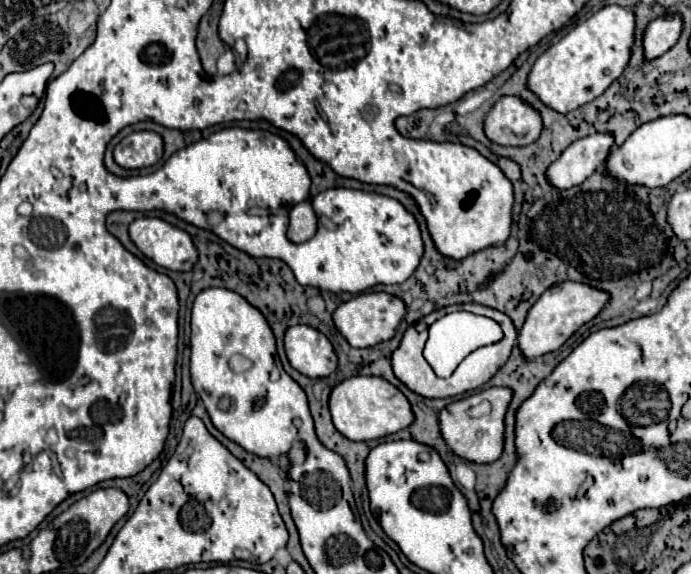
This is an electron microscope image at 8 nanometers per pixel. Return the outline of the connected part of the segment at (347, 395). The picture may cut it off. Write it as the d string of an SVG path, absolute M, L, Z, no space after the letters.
M351 376L329 394L329 410L335 428L349 440L375 440L395 434L413 422L409 400L379 376Z

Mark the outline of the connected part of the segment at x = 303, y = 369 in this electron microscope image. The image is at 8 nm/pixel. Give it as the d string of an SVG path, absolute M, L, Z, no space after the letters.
M305 324L287 328L285 354L289 364L309 378L329 376L337 368L337 356L327 336Z

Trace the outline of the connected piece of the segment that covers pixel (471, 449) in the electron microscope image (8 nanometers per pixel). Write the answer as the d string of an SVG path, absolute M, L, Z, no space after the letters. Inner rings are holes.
M487 388L483 392L469 396L469 398L447 404L439 412L439 430L441 430L441 436L447 442L449 450L455 456L469 460L469 462L475 462L475 464L495 462L503 452L503 418L505 418L505 410L507 410L509 402L511 402L509 388ZM483 400L487 400L491 404L491 412L487 416L481 416L481 418L469 418L467 410L471 406L477 406Z

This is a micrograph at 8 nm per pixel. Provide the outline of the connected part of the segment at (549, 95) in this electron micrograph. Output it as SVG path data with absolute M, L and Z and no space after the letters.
M605 6L597 14L593 14L583 24L577 24L563 36L557 44L553 44L547 52L543 52L527 78L527 88L551 110L559 114L573 112L583 104L601 96L613 80L621 76L629 62L629 50L633 44L635 18L629 8L623 6Z

